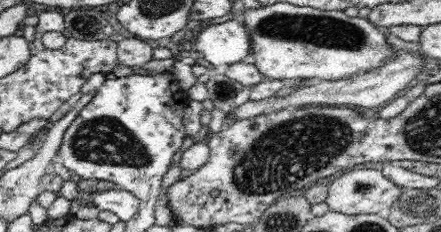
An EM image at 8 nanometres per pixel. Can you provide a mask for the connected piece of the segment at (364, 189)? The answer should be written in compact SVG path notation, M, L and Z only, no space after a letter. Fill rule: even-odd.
M352 169L334 178L327 186L329 196L326 203L329 209L347 216L384 214L391 209L403 192L391 179L387 179L382 171L376 169Z

